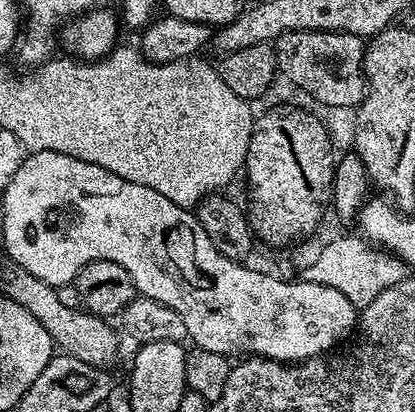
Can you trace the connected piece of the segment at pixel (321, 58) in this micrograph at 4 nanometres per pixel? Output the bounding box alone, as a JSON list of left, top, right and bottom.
[275,30,366,108]

